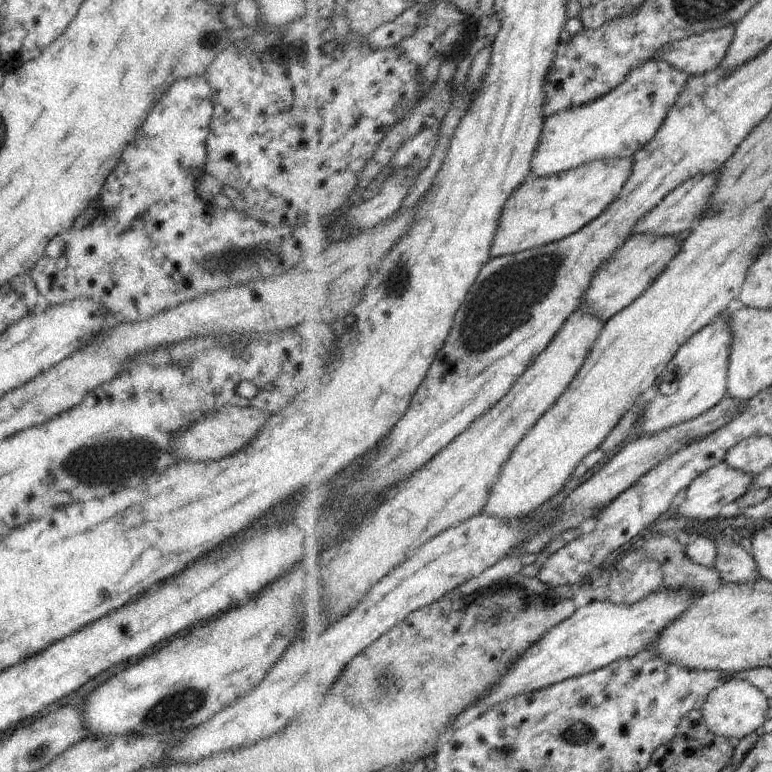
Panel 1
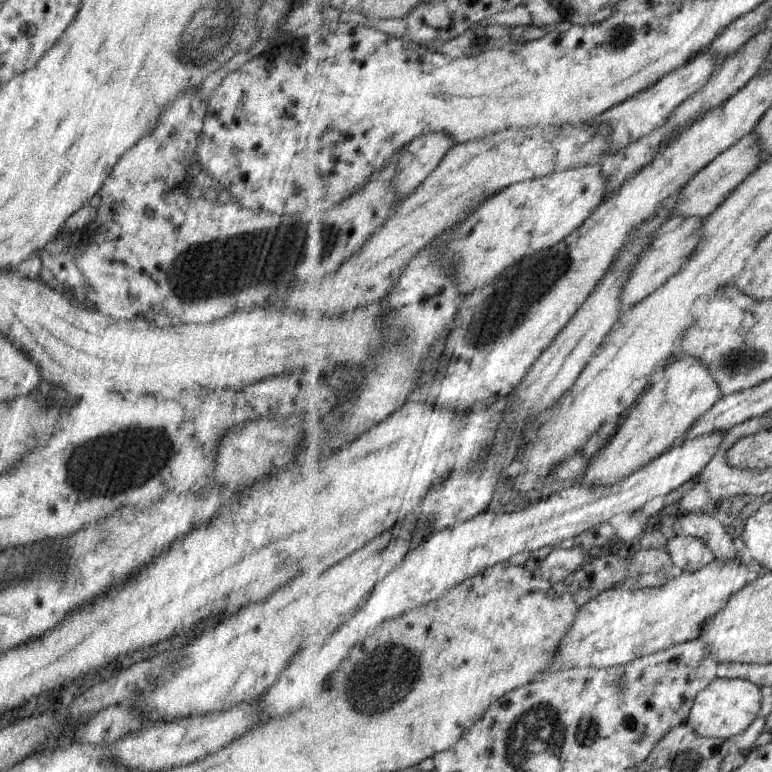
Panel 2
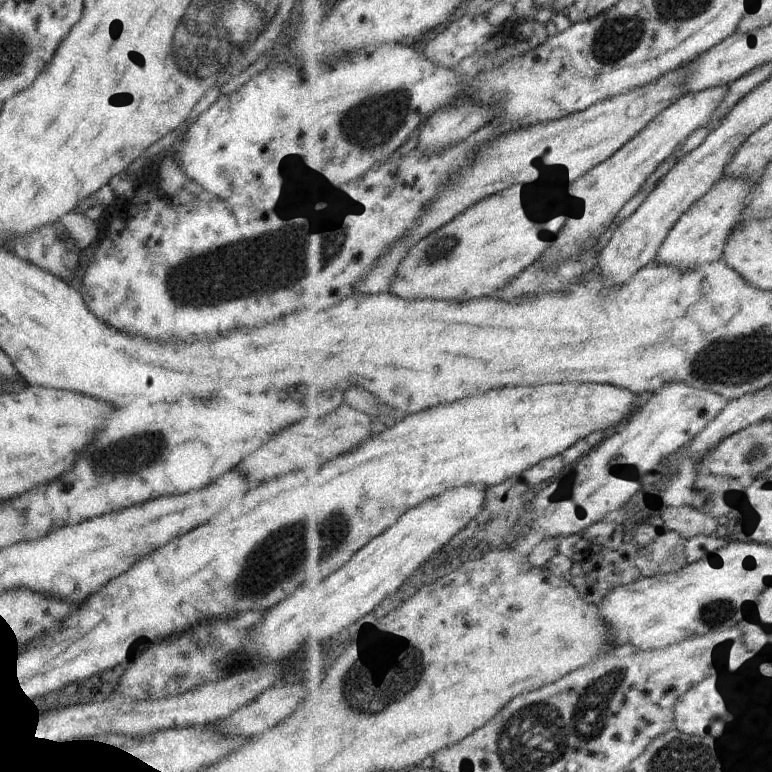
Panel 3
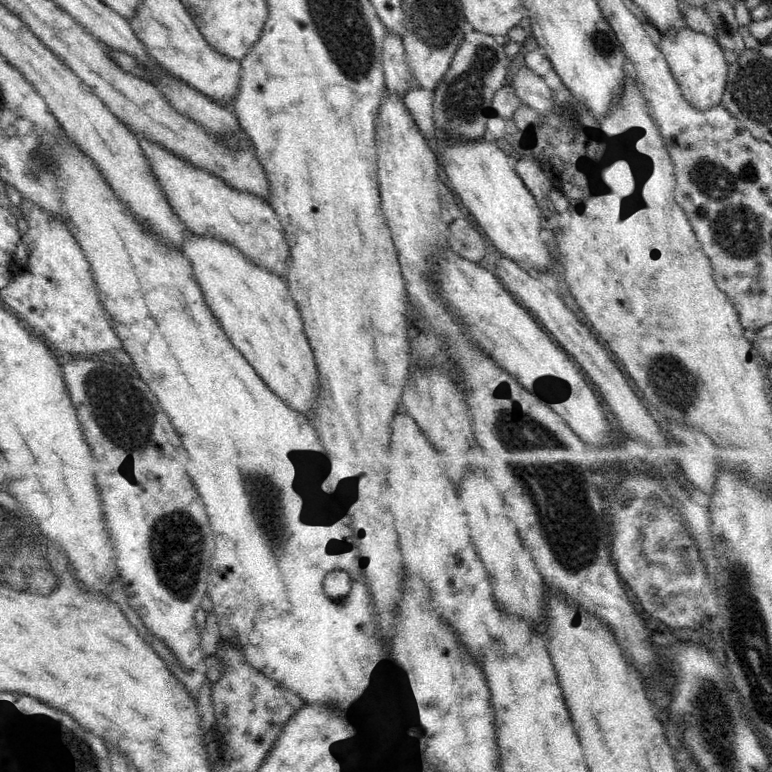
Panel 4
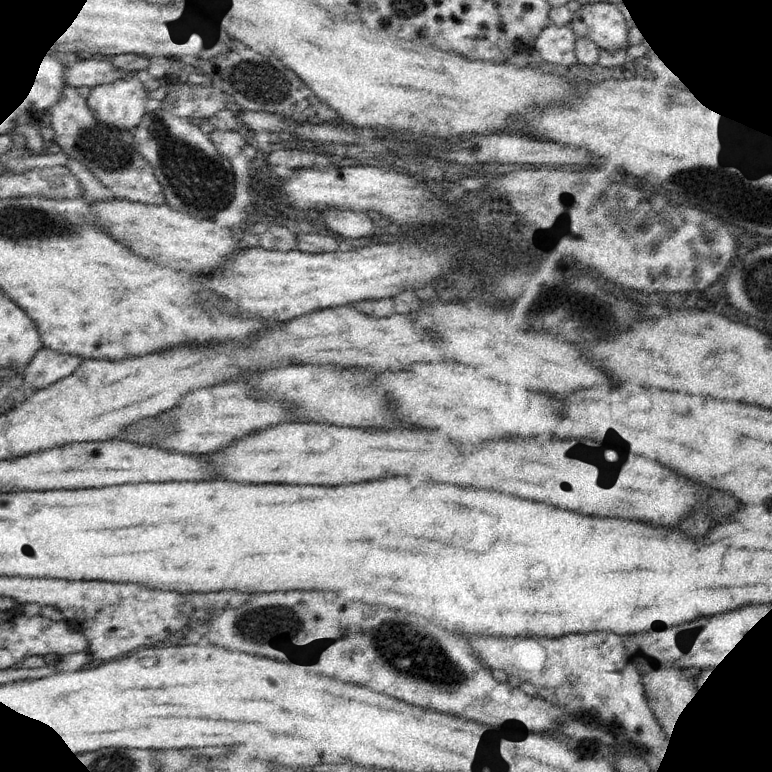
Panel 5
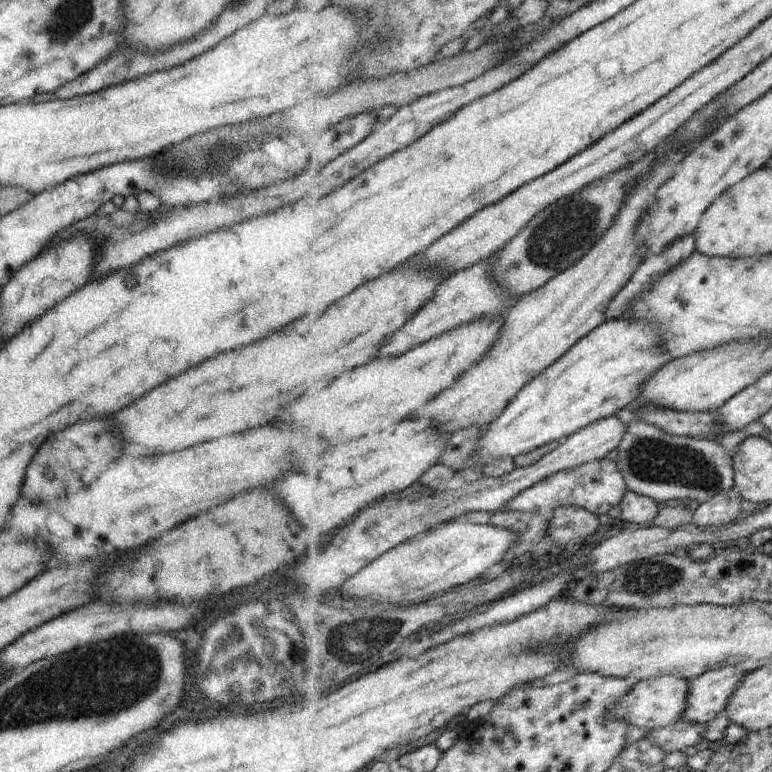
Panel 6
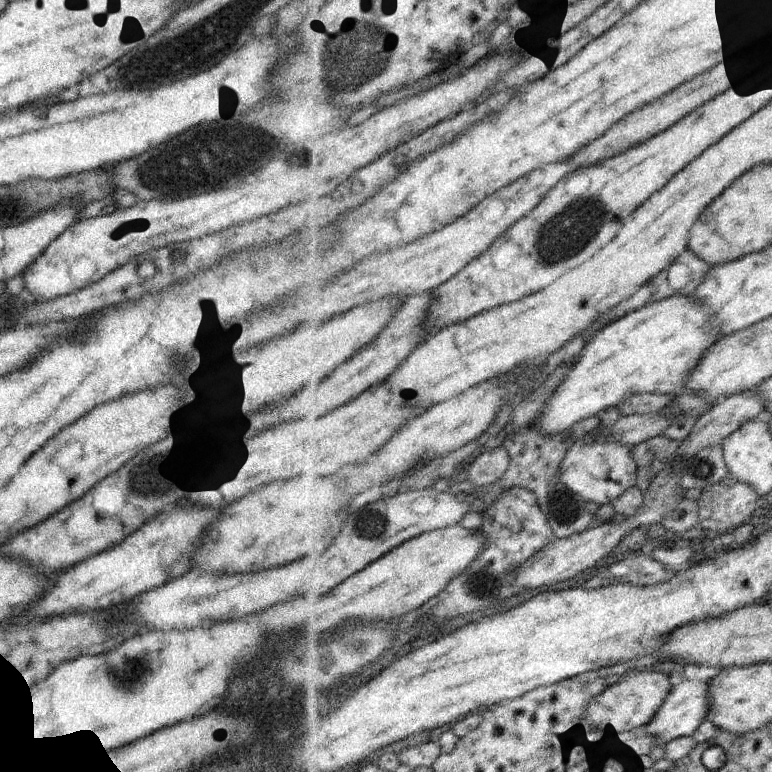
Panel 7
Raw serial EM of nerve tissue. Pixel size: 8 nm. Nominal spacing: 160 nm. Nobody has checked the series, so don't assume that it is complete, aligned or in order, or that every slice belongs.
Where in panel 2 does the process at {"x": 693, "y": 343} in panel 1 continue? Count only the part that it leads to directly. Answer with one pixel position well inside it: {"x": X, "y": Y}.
{"x": 669, "y": 409}

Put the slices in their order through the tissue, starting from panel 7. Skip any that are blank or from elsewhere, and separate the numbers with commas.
7, 6, 5, 4, 3, 2, 1

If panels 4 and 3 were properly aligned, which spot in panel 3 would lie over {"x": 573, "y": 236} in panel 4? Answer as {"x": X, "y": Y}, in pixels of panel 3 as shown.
{"x": 532, "y": 576}

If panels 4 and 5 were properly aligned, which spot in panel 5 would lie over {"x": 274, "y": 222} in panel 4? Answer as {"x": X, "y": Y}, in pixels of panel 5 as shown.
{"x": 187, "y": 390}

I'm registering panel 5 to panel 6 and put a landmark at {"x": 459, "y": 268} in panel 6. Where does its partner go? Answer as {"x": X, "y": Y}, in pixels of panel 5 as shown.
{"x": 262, "y": 448}

